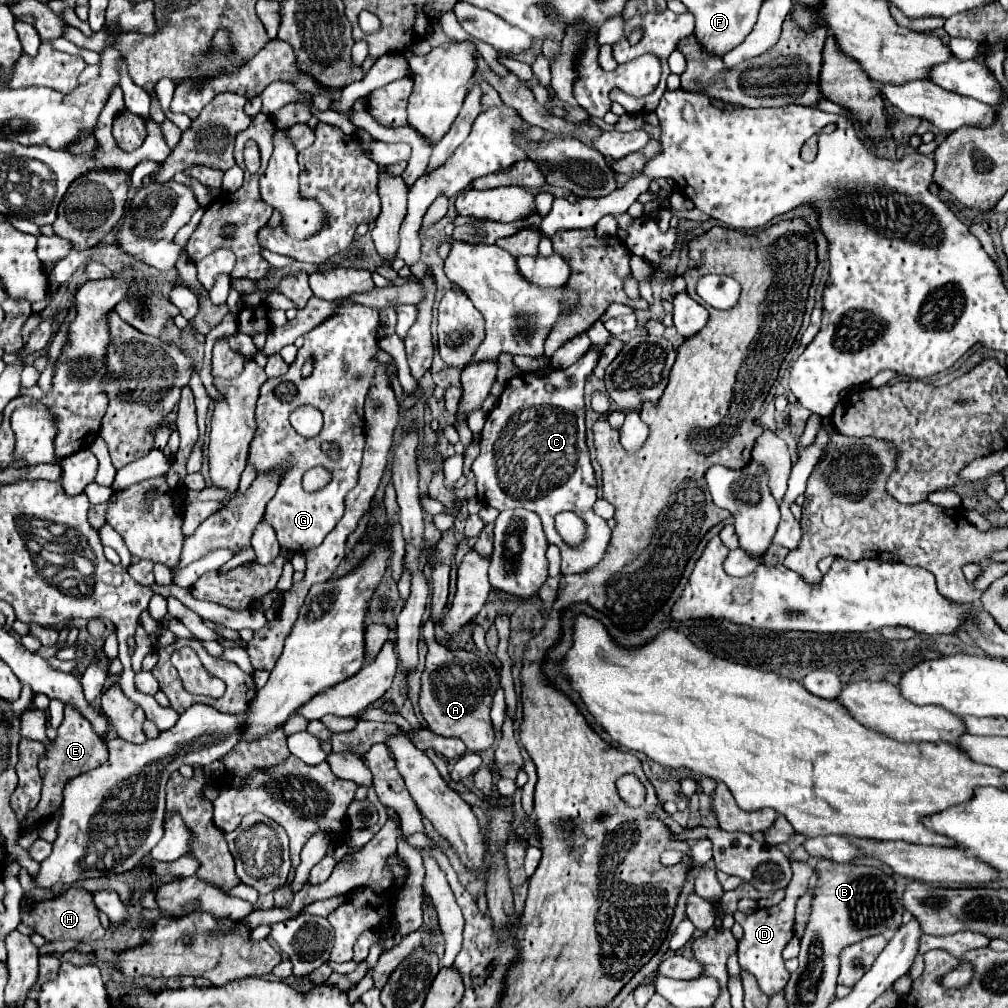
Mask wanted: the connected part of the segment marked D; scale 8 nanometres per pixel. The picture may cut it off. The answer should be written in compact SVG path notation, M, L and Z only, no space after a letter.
M792 862L792 870L794 870L794 878L786 888L784 900L772 908L762 908L756 910L752 914L742 914L742 912L734 912L734 920L744 928L744 938L738 944L738 960L740 960L740 968L754 974L760 990L768 996L774 996L774 992L784 989L790 973L785 969L785 961L782 957L784 946L790 942L790 938L794 936L795 923L795 907L799 896L804 896L808 890L808 882L814 874L812 866L808 862Z

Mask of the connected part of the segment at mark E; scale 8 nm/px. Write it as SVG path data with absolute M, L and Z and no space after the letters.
M66 706L66 710L64 710L64 722L58 728L58 738L46 750L46 754L42 756L42 760L38 764L40 776L44 780L42 800L38 802L38 806L34 810L30 810L26 814L26 818L22 820L20 832L26 832L26 830L30 830L36 824L46 822L60 808L60 804L62 804L62 790L64 790L64 784L68 780L72 780L74 776L80 776L80 774L84 774L88 770L94 770L94 768L102 766L106 760L108 760L108 750L106 750L104 742L94 734L90 722L86 722L86 718L82 718L78 712L74 712L70 706Z

